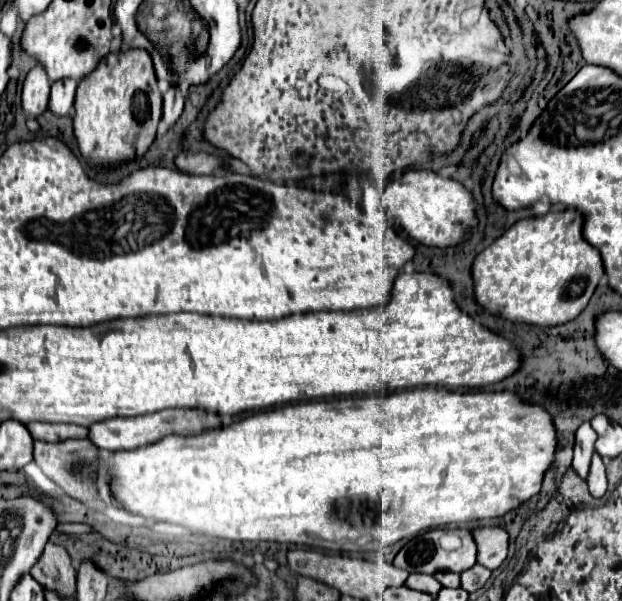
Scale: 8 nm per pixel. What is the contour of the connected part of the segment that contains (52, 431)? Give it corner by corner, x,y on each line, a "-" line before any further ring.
28,423
26,425
30,435
38,441
66,441
66,439
80,439
88,435
88,429
80,425
60,425
60,423

